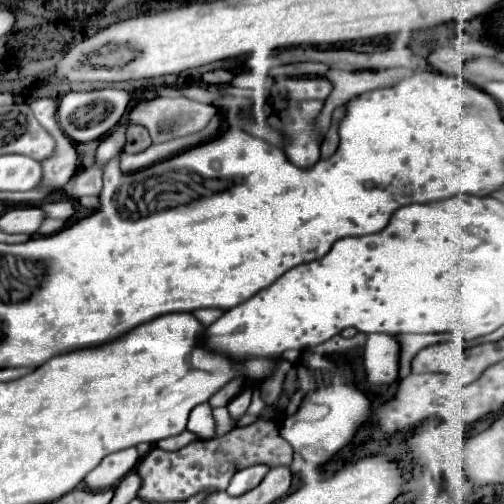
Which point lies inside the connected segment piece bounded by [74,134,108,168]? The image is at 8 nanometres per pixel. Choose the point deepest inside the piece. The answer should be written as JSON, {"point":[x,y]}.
{"point":[86,150]}

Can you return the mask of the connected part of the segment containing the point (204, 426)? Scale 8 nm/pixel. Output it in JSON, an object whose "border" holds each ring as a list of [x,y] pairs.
{"border":[[[204,402],[204,404],[192,408],[190,420],[188,420],[188,430],[196,432],[204,440],[208,440],[208,438],[214,436],[214,418],[212,418],[210,404]]]}

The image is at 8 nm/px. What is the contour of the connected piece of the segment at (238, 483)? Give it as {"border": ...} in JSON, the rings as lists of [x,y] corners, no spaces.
{"border":[[[256,464],[256,466],[250,466],[250,468],[244,468],[240,472],[236,472],[230,480],[230,486],[228,486],[228,494],[230,496],[240,496],[240,494],[246,494],[248,490],[252,490],[256,484],[262,482],[264,474],[268,472],[270,468],[266,464]]]}

